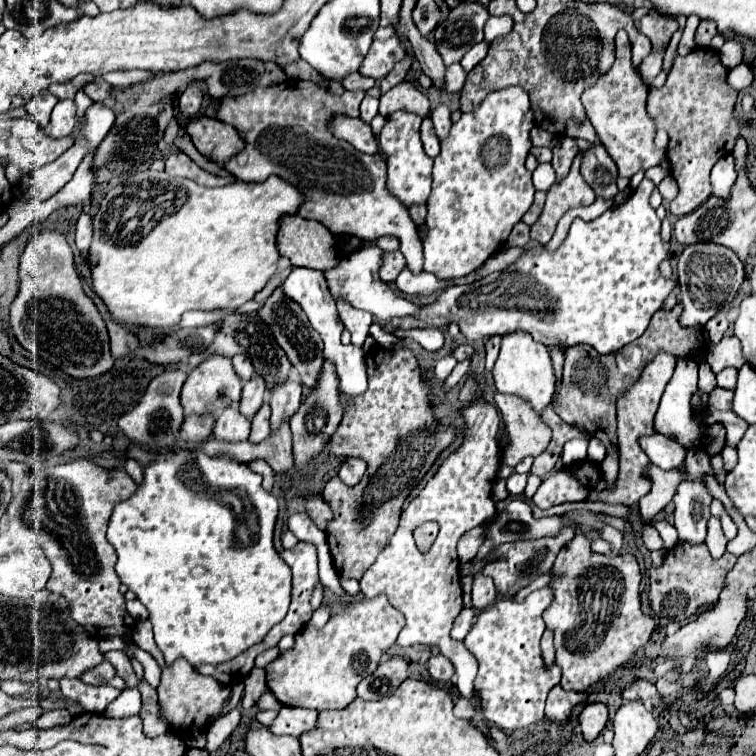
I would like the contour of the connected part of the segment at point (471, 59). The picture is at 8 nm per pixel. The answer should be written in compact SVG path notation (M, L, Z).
M485 40L473 45L461 60L461 65L465 71L469 72L475 65L479 64L487 55L488 48L489 43Z

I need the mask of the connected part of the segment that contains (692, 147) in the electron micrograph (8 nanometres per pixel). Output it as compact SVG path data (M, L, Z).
M695 47L693 53L677 57L667 83L659 89L649 89L647 113L653 117L657 129L669 133L667 157L671 161L671 175L679 183L679 195L671 201L669 209L673 215L687 215L709 199L711 167L731 153L739 137L739 123L733 115L735 99L737 91L727 85L727 69L711 47Z

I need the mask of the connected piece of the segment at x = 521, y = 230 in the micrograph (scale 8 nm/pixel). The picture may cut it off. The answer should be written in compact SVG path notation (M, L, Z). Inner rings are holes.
M523 221L517 223L517 227L513 227L513 231L511 231L509 239L507 239L507 245L509 247L527 247L531 243L529 231L531 231L529 225L525 225Z

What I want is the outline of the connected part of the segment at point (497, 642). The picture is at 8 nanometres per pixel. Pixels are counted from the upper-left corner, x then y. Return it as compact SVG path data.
M549 587L531 593L523 603L501 599L477 615L463 639L479 663L475 695L483 701L483 717L503 731L523 729L541 721L547 693L561 679L559 667L547 667L539 649L539 639L545 631L541 613L549 605L549 599Z

